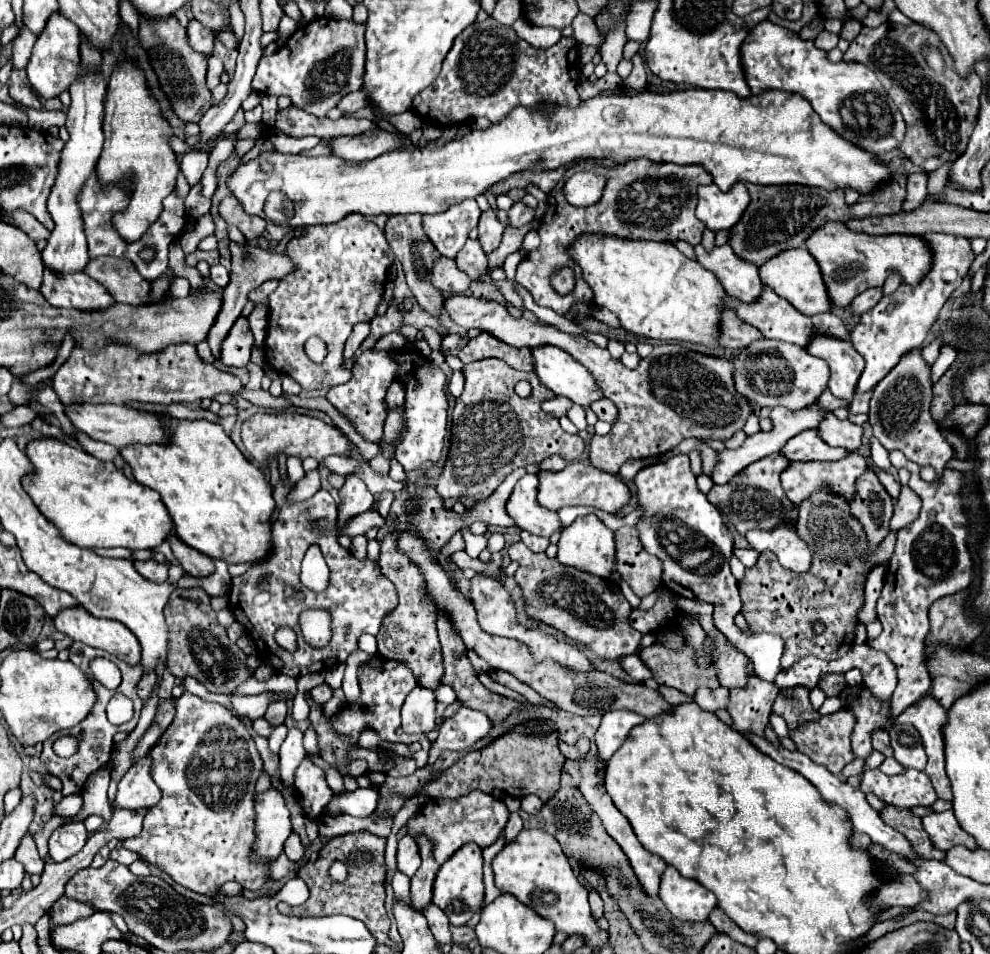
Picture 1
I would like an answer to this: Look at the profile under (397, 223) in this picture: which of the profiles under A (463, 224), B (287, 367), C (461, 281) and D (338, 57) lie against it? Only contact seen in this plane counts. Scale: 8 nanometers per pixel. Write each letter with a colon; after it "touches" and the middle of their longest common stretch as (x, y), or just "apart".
A: touches (428, 238)
B: touches (389, 245)
C: touches (431, 281)
D: apart

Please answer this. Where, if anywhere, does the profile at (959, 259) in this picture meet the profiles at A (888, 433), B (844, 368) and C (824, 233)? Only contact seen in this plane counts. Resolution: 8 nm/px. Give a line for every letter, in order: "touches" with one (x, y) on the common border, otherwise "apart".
A: touches (893, 367)
B: touches (864, 364)
C: touches (929, 265)

